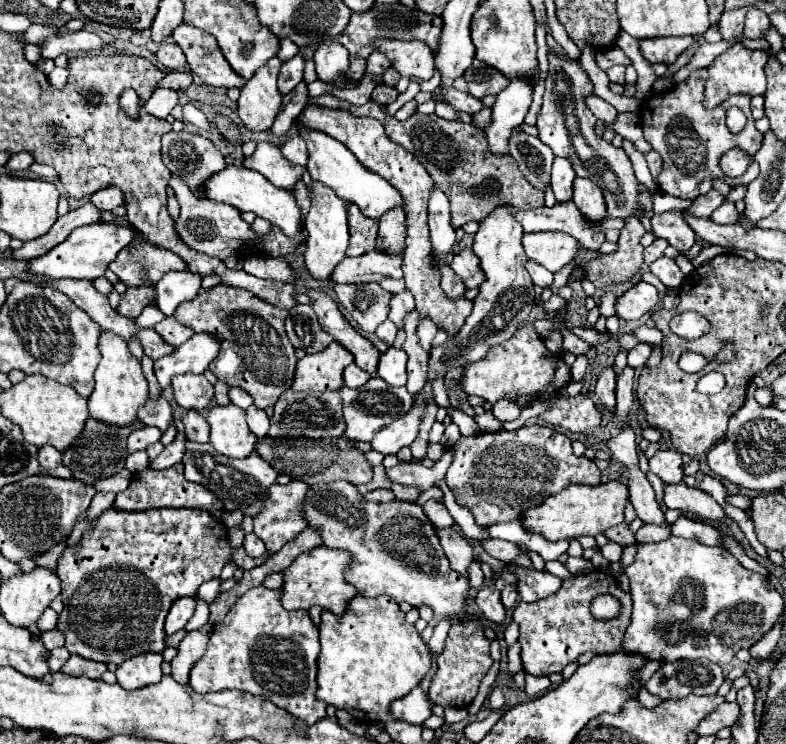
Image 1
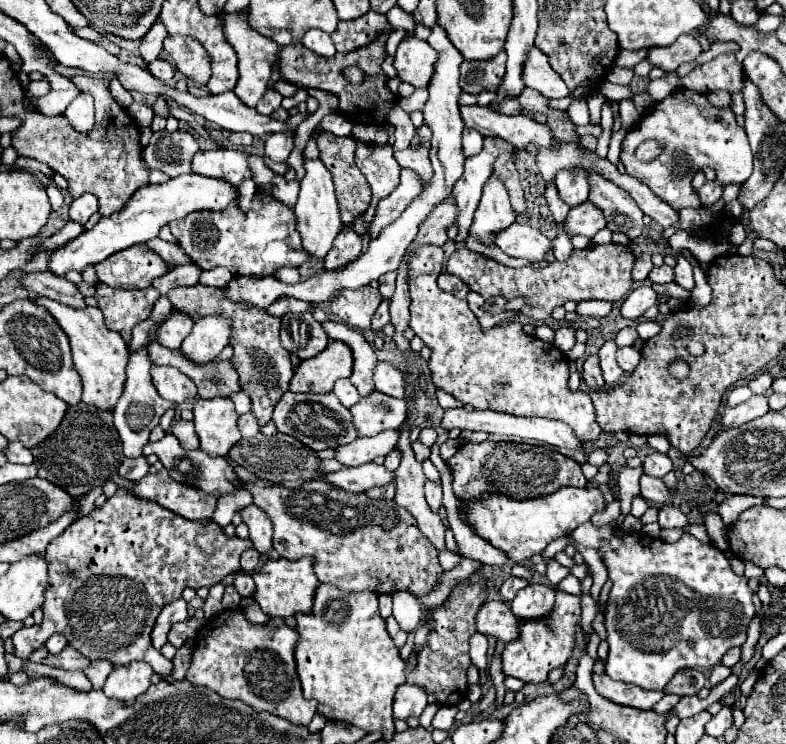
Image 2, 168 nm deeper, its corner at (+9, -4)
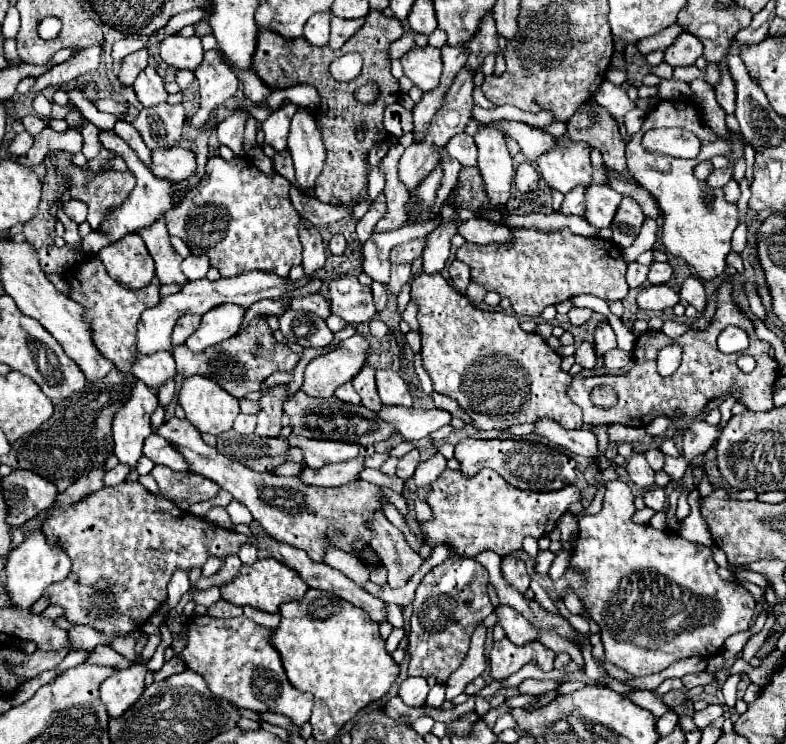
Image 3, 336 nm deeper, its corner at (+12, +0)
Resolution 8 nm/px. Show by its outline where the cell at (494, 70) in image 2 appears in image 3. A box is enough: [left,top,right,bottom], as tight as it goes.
[464,17,498,73]

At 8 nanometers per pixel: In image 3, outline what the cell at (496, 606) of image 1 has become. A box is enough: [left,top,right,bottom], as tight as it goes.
[494,605,538,645]

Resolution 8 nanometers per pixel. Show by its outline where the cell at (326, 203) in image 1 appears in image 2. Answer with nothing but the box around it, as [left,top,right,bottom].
[295,159,341,259]

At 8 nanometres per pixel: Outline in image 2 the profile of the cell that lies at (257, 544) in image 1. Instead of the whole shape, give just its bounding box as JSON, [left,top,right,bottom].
[241,549,261,571]

